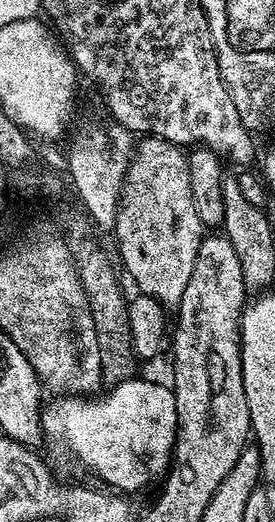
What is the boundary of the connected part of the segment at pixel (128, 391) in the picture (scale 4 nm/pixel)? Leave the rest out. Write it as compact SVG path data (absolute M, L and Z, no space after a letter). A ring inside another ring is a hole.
M134 382L115 384L109 391L97 398L63 396L55 399L55 404L50 404L47 408L45 405L41 409L41 431L47 432L52 439L59 440L84 467L91 468L104 483L111 484L111 486L106 486L122 494L138 492L153 482L154 460L158 460L158 464L162 468L171 467L174 441L178 435L176 398L173 391L168 390L167 385L165 388L162 384L152 385L150 393L146 393L144 385L134 385ZM130 452L134 452L135 458L138 459L138 464L132 465L131 468Z

